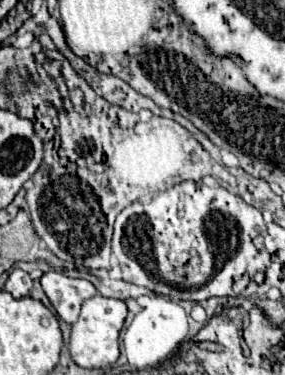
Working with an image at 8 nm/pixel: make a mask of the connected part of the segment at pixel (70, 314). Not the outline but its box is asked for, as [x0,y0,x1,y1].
[41,270,97,324]

